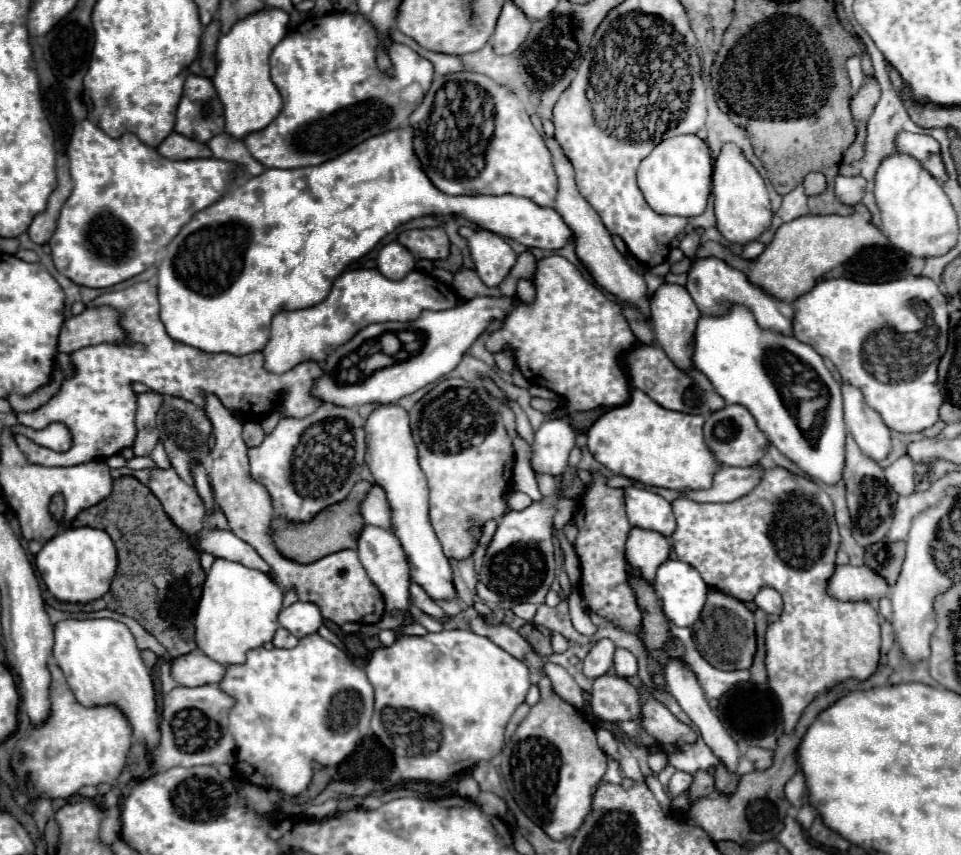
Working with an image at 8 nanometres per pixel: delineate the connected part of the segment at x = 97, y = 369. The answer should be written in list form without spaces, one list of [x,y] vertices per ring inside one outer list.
[[[140,282],[134,284],[130,288],[118,290],[118,292],[106,292],[98,298],[94,298],[90,304],[86,306],[110,306],[120,314],[120,328],[126,334],[128,342],[104,342],[104,344],[96,344],[96,346],[86,346],[80,348],[76,352],[70,354],[70,364],[74,368],[74,372],[70,376],[64,378],[60,390],[40,408],[32,410],[32,412],[16,412],[18,422],[30,428],[44,428],[50,422],[64,422],[72,436],[72,448],[68,452],[54,452],[48,448],[22,448],[24,456],[32,462],[32,464],[42,464],[42,466],[74,466],[74,464],[84,464],[90,462],[94,458],[108,458],[114,454],[120,454],[124,448],[132,448],[134,444],[134,412],[138,408],[138,396],[132,390],[134,382],[142,382],[148,388],[152,388],[158,394],[166,394],[166,396],[178,396],[182,400],[194,400],[196,396],[206,398],[208,394],[214,394],[230,412],[240,414],[246,422],[262,422],[264,418],[268,418],[270,412],[280,412],[280,418],[306,418],[310,414],[314,414],[324,402],[318,400],[312,394],[314,384],[318,382],[318,376],[322,376],[322,368],[316,362],[302,362],[296,368],[284,372],[284,374],[272,374],[266,372],[264,368],[264,356],[262,352],[252,352],[246,356],[232,356],[232,354],[206,354],[202,350],[196,350],[192,346],[180,344],[176,340],[172,340],[166,330],[164,324],[160,322],[158,316],[158,294],[156,294],[156,284],[154,282]]]

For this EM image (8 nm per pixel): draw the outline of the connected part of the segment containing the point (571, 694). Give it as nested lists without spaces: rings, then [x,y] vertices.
[[[542,656],[542,660],[544,660],[544,668],[546,668],[546,672],[548,672],[550,680],[552,680],[554,692],[560,698],[564,698],[568,704],[574,704],[574,708],[582,710],[586,706],[586,700],[584,700],[582,688],[576,684],[576,680],[564,668],[560,668],[556,664],[550,664],[544,656]]]

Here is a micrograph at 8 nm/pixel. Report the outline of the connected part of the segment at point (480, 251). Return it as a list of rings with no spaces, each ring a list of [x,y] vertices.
[[[478,230],[468,238],[476,272],[488,288],[498,288],[516,264],[514,250],[496,234]]]

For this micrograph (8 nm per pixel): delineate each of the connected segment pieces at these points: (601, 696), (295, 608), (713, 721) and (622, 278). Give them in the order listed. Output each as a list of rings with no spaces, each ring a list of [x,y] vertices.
[[[604,674],[594,680],[588,706],[592,714],[604,722],[638,720],[640,716],[640,694],[634,684],[626,678]]]
[[[294,602],[292,606],[288,606],[280,612],[278,620],[280,620],[282,628],[286,628],[290,634],[294,634],[298,638],[318,632],[318,628],[324,622],[320,608],[310,602]]]
[[[674,658],[674,660],[668,660],[666,670],[664,670],[664,678],[666,678],[666,684],[668,684],[668,692],[678,700],[678,704],[682,706],[682,710],[684,710],[684,712],[688,714],[688,718],[696,724],[696,728],[698,728],[702,740],[706,742],[706,746],[714,752],[714,756],[718,756],[718,758],[724,762],[724,766],[728,768],[728,772],[736,774],[736,772],[738,772],[738,766],[740,766],[740,762],[742,762],[742,750],[740,750],[738,742],[726,732],[724,724],[722,724],[722,720],[718,720],[716,712],[710,708],[710,704],[708,704],[708,700],[704,698],[704,692],[702,692],[700,684],[698,684],[694,672],[692,672],[682,660],[676,660],[676,658]]]
[[[544,138],[544,144],[546,144],[546,148],[552,154],[554,170],[558,174],[558,196],[556,196],[554,210],[562,216],[562,220],[568,224],[568,228],[574,234],[576,256],[588,268],[588,272],[592,274],[592,278],[596,280],[596,284],[600,284],[604,290],[612,292],[616,298],[634,304],[644,316],[650,316],[644,276],[638,274],[638,272],[634,272],[634,268],[626,262],[626,258],[616,250],[616,246],[612,244],[612,236],[606,230],[606,226],[602,224],[598,212],[594,212],[594,208],[590,208],[590,204],[586,202],[586,198],[578,192],[578,186],[576,186],[576,180],[574,180],[574,168],[570,164],[568,156],[562,152],[562,146],[558,144],[558,140],[556,138]]]

